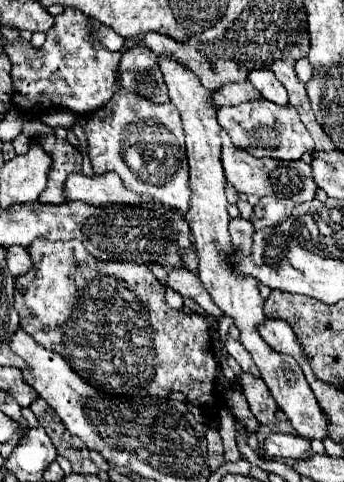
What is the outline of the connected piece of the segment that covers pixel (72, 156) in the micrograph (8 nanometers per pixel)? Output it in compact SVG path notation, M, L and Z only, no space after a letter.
M39 135L39 137L33 137L31 141L39 143L45 149L45 153L49 153L49 157L51 157L47 189L39 195L39 201L49 203L49 205L67 203L63 185L71 173L81 173L81 163L83 163L81 153L69 141L57 139L57 137Z

